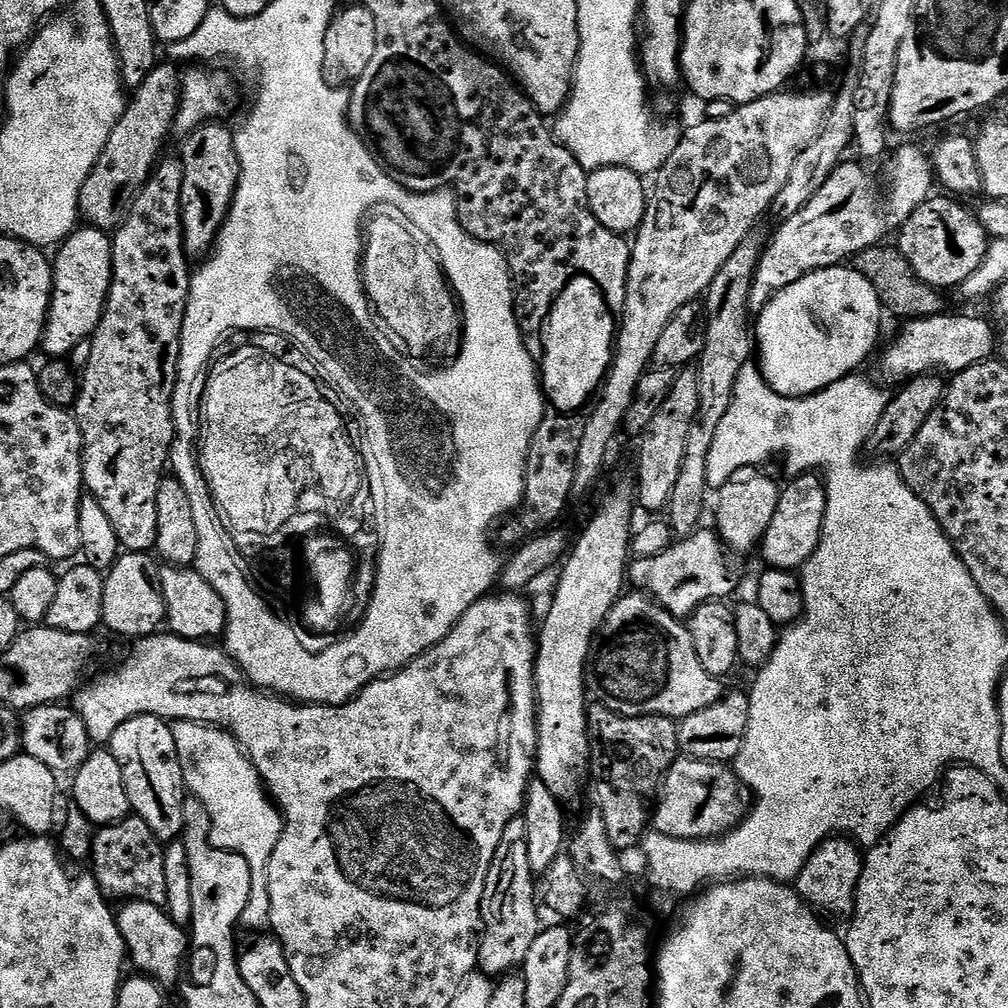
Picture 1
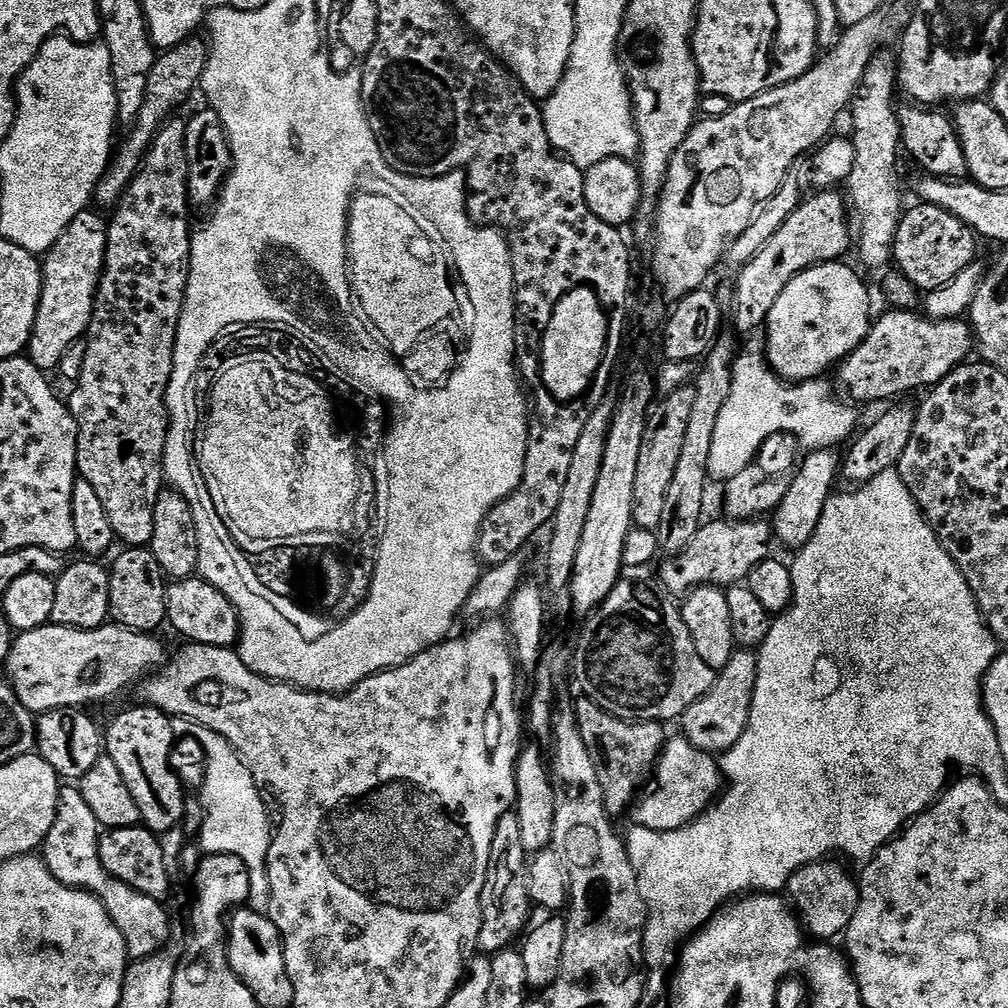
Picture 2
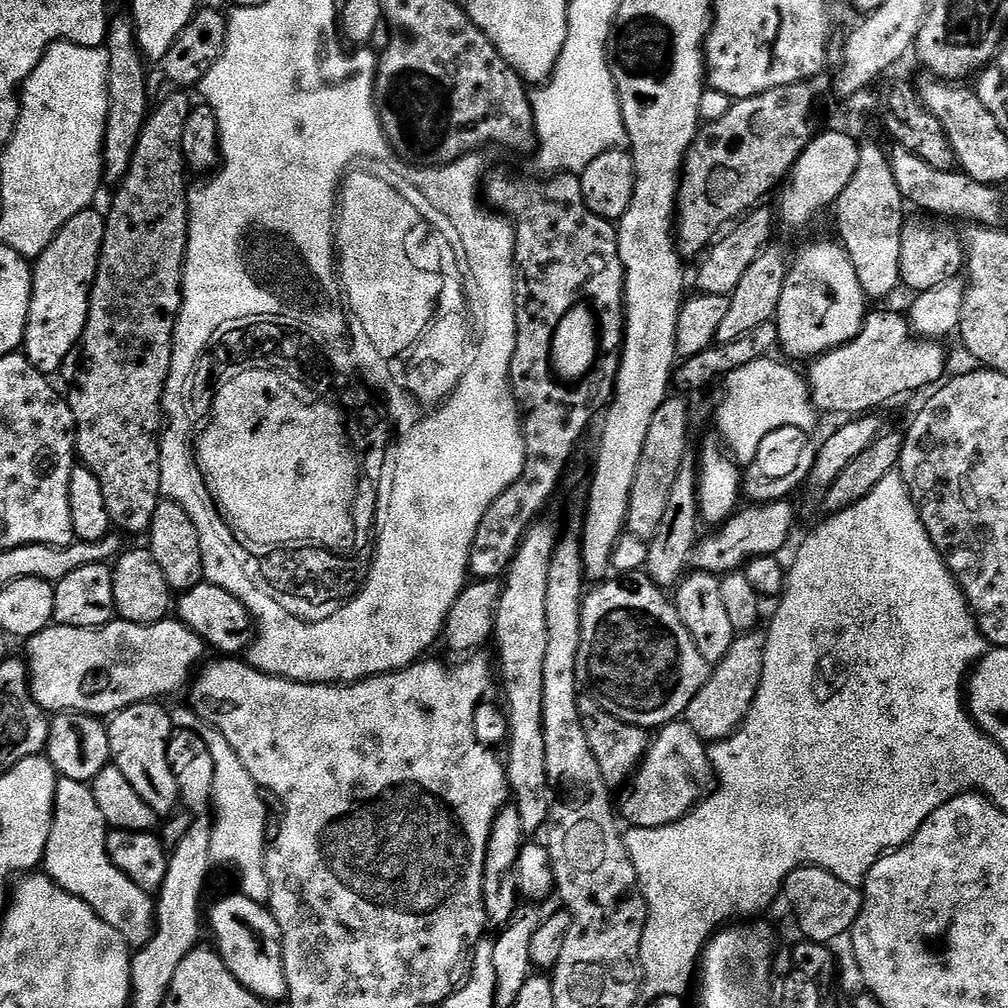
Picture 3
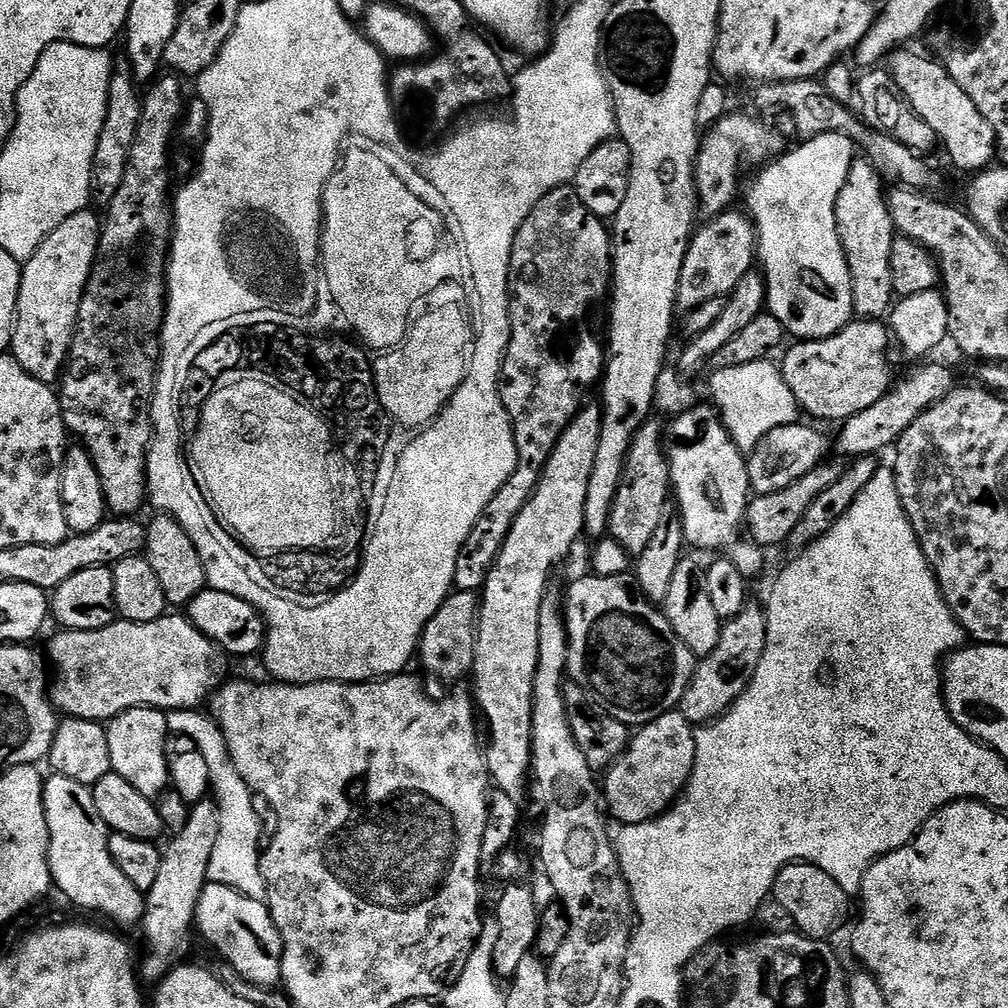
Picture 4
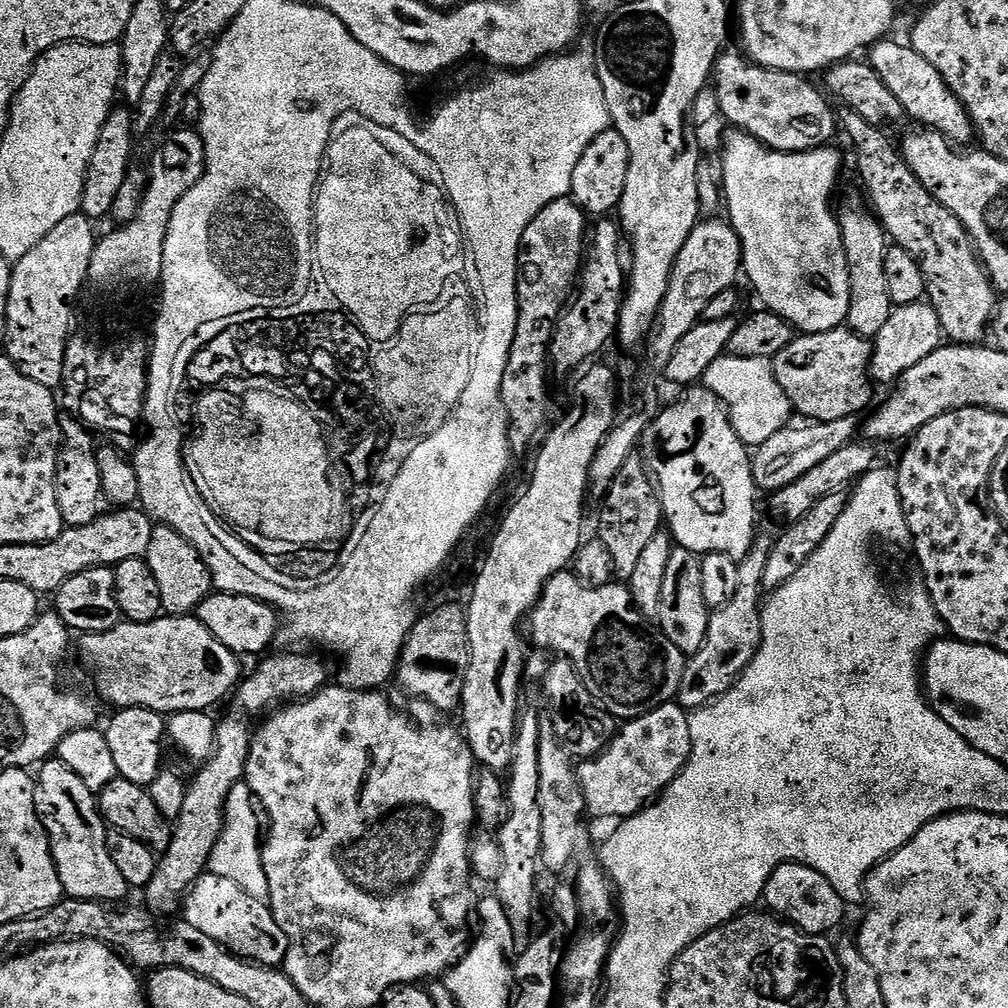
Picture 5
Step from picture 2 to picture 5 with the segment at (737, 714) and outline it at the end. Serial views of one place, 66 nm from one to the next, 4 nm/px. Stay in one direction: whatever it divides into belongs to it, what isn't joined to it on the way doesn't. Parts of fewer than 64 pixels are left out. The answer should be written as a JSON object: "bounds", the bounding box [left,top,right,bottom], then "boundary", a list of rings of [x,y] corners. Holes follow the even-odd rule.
{"bounds":[678,535,774,710],"boundary":[[[757,535],[756,543],[752,545],[751,550],[746,554],[744,560],[738,563],[738,591],[734,598],[726,606],[715,609],[708,617],[708,638],[702,650],[691,653],[690,659],[684,665],[682,674],[682,686],[678,703],[685,710],[695,710],[704,708],[708,704],[713,704],[719,696],[726,694],[736,684],[736,679],[744,673],[750,666],[750,662],[760,653],[760,643],[762,642],[762,622],[760,614],[762,611],[762,596],[760,592],[764,588],[762,574],[766,570],[766,558],[770,554],[774,540],[770,535]]]}

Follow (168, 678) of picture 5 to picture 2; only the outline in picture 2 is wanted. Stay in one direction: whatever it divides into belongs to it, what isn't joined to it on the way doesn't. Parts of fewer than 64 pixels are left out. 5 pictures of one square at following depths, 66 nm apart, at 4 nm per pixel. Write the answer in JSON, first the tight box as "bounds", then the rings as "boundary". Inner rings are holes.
{"bounds":[6,622,164,714],"boundary":[[[49,622],[41,628],[19,633],[13,639],[6,679],[18,694],[22,706],[33,714],[100,704],[103,700],[114,699],[131,684],[139,685],[164,667],[164,644],[158,637],[123,628],[115,622],[90,630]]]}

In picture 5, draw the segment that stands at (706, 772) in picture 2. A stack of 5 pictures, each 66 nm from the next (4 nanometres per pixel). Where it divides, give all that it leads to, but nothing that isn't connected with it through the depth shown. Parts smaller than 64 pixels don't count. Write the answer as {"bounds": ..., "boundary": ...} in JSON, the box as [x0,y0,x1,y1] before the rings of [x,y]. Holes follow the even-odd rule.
{"bounds":[579,703,692,818],"boundary":[[[679,703],[663,704],[658,710],[650,710],[650,714],[642,714],[637,720],[629,720],[617,731],[612,743],[599,756],[585,760],[579,765],[580,790],[584,794],[584,807],[587,815],[616,816],[627,818],[636,812],[642,812],[657,796],[669,788],[680,772],[688,764],[692,753],[690,742],[689,713]]]}

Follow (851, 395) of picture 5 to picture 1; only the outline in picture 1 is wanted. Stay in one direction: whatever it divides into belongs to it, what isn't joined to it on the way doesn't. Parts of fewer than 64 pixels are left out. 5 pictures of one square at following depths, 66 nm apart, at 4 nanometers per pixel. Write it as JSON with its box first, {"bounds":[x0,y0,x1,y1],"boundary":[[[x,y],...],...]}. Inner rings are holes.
{"bounds":[884,315,998,382],"boundary":[[[948,315],[909,320],[903,325],[905,328],[901,330],[900,337],[884,352],[884,372],[890,379],[907,382],[917,376],[939,372],[955,374],[983,360],[993,359],[998,337],[988,320],[989,325],[976,316]]]}

